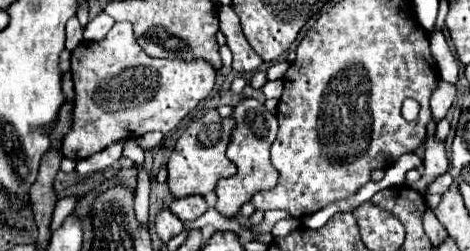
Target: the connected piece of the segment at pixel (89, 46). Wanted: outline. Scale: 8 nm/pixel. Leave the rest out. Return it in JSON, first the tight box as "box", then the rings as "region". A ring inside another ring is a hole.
{"box":[61,23,215,159],"region":[[[115,23],[113,29],[101,41],[83,41],[71,53],[71,73],[75,83],[75,109],[73,109],[73,127],[63,139],[61,151],[67,159],[87,159],[115,141],[137,139],[149,131],[167,133],[175,129],[183,117],[193,111],[199,101],[203,101],[215,85],[215,69],[203,61],[169,61],[149,57],[137,43],[131,23]]]}

